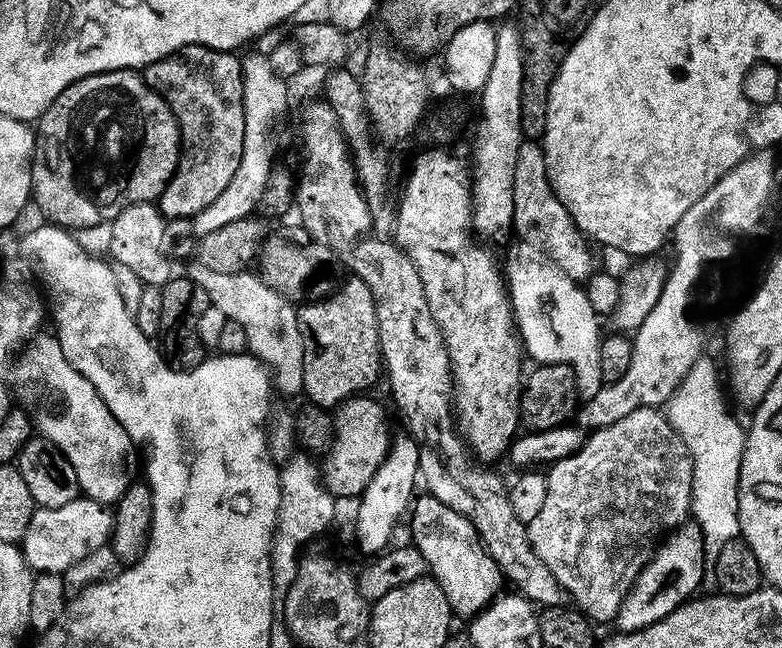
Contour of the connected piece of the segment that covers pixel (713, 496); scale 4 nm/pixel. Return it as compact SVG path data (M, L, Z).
M701 354L694 366L690 366L690 370L682 378L666 405L668 421L688 447L692 459L690 516L700 528L704 539L704 559L708 562L714 562L718 558L718 550L722 550L726 542L740 536L738 482L746 428L728 413L729 401L726 399L725 389L724 392L720 389L720 380L722 384L722 376L721 373L720 376L716 373L715 362L708 354Z

